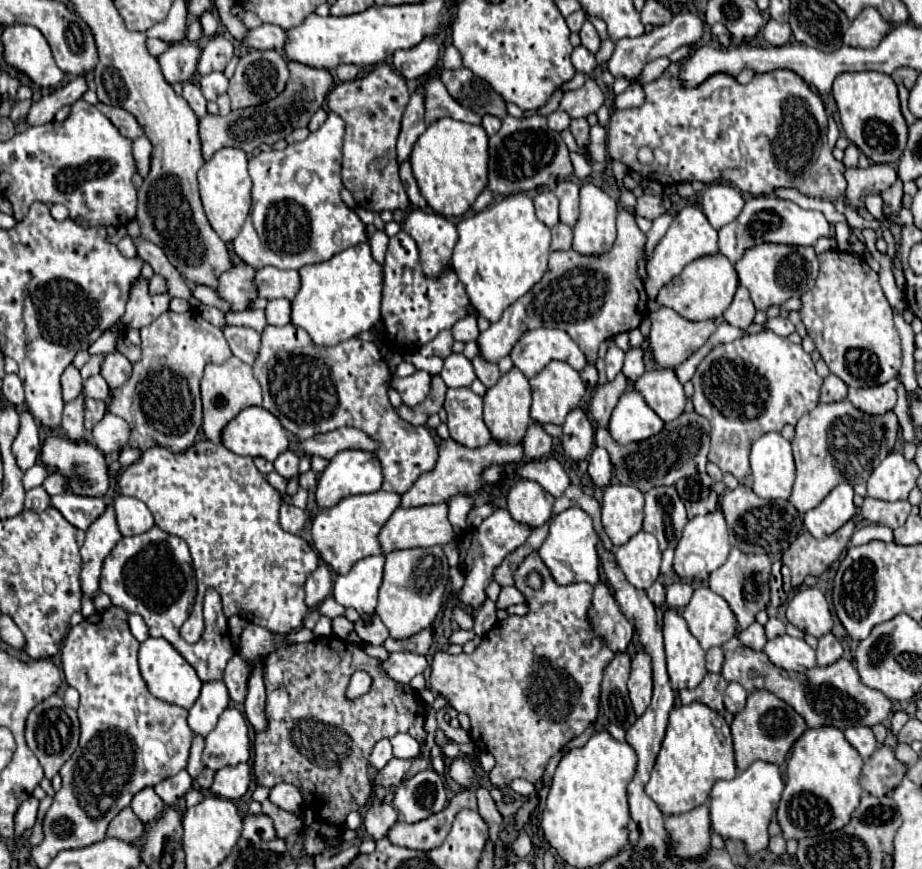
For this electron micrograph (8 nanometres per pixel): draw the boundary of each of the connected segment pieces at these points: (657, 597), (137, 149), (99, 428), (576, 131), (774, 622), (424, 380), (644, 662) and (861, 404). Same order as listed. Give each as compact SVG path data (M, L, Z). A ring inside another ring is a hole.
M656 581L646 593L648 593L648 598L654 605L664 605L664 601L666 601L666 589L664 589L664 585L660 581Z
M138 137L132 143L132 153L134 153L136 161L148 161L150 159L150 151L152 151L152 145L150 145L150 141L146 137Z
M110 411L104 415L104 419L96 425L96 429L92 431L92 437L96 441L96 447L102 451L102 453L116 453L120 451L122 447L128 445L128 439L130 439L130 425L118 417L118 415L112 415Z
M572 119L570 123L570 131L578 143L578 147L584 151L590 145L590 125L586 119Z
M768 619L768 623L764 625L764 629L766 629L766 637L768 639L774 639L774 637L778 637L778 635L784 635L786 631L784 631L784 623L780 621L780 619Z
M416 371L414 375L404 377L404 379L394 377L394 379L391 379L390 385L394 389L398 389L398 393L402 395L402 403L404 405L416 407L416 405L420 405L426 399L426 395L430 391L430 373Z
M638 651L632 659L628 691L630 691L634 713L640 717L652 699L652 665L650 665L650 657L644 651Z
M892 379L892 381L884 383L884 385L868 387L868 389L854 389L854 387L850 387L846 399L856 409L862 409L864 413L882 415L882 413L892 411L894 405L896 405L896 385L898 385L898 381Z

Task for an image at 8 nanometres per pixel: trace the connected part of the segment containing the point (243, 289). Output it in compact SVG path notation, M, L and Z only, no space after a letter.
M246 263L234 265L230 271L220 275L218 295L226 299L234 311L242 311L248 307L248 299L256 297L254 287L254 269Z

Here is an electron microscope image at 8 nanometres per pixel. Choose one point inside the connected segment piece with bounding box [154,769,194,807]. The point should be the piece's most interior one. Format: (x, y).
(171, 790)

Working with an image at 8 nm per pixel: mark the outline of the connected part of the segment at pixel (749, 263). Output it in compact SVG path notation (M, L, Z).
M756 245L744 253L736 263L740 285L750 291L750 299L758 311L766 311L770 305L782 305L790 297L802 297L810 289L810 281L818 275L818 259L812 247L794 245Z

